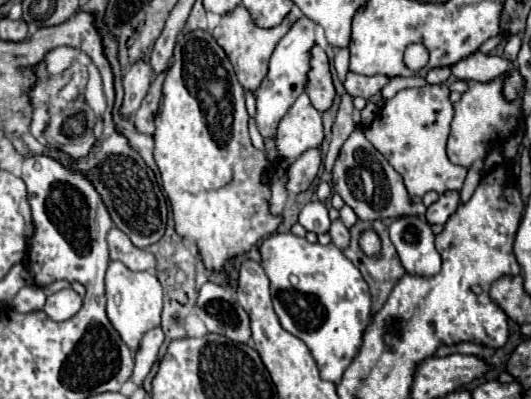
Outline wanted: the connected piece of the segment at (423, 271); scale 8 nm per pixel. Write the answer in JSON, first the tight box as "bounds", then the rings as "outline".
{"bounds":[389,216,441,278],"outline":[[[401,216],[401,218],[391,222],[389,236],[391,236],[391,242],[393,242],[393,246],[399,254],[399,260],[401,260],[407,274],[429,278],[429,276],[435,276],[441,270],[441,256],[435,250],[435,244],[433,244],[435,236],[433,236],[427,222],[419,220],[417,216]]]}

